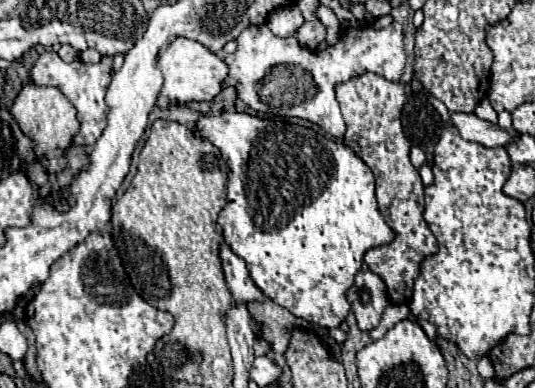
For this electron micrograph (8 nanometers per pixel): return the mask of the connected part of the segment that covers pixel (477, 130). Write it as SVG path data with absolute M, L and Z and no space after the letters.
M458 112L458 114L452 114L452 120L464 140L482 144L486 148L498 148L498 146L506 146L518 140L518 132L502 130L498 124L480 120L476 114Z

